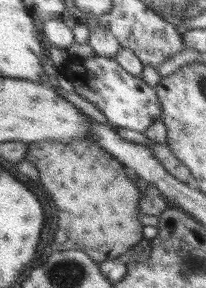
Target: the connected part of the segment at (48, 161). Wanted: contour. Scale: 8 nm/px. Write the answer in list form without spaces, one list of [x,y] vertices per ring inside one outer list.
[[[56,140],[30,143],[24,159],[36,165],[40,181],[48,191],[54,191],[54,203],[60,209],[58,229],[52,249],[81,249],[94,262],[126,256],[128,249],[143,238],[144,226],[138,220],[143,188],[122,162],[103,150],[94,141],[74,140],[65,145]]]

